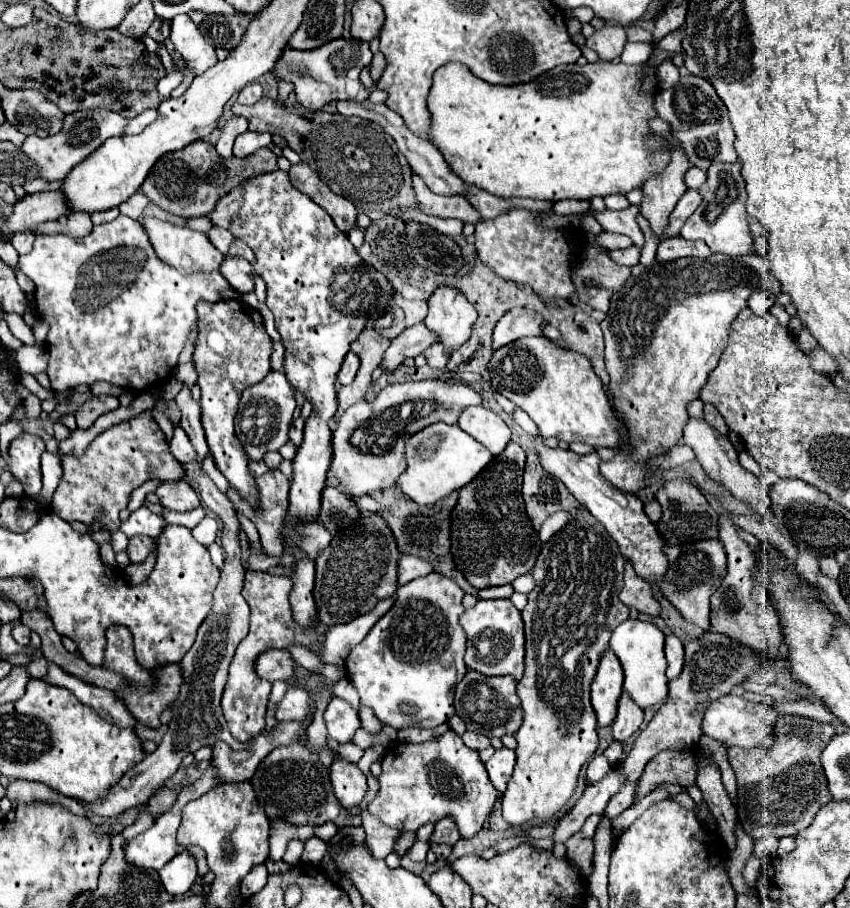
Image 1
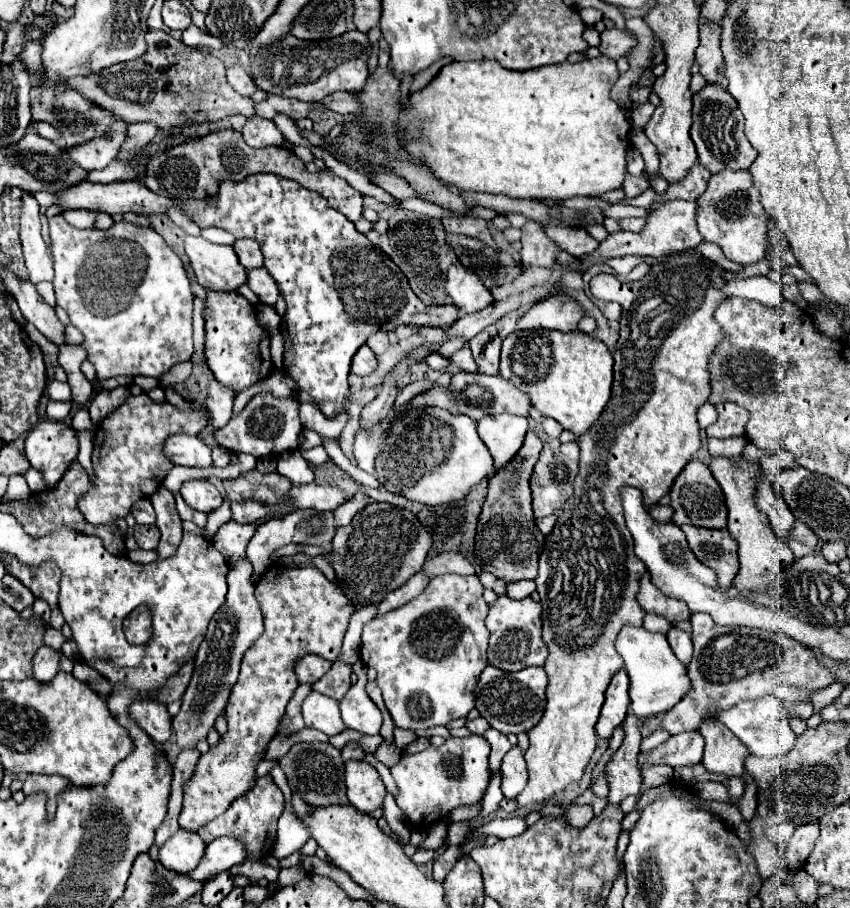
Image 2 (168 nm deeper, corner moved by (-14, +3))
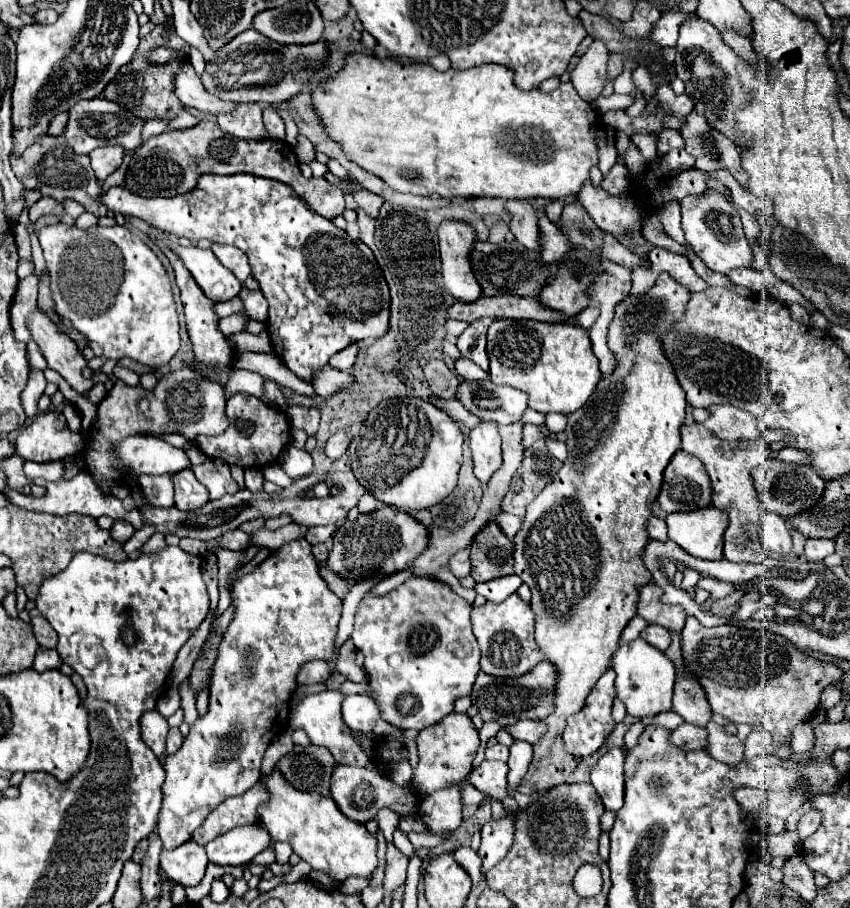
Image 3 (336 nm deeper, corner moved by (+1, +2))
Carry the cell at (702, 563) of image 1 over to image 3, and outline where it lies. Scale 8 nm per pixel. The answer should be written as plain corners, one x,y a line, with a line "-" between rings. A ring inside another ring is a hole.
707,507
691,513
671,513
665,517
669,527
669,539
681,549
699,559
717,561
723,559
723,533
727,529
727,517
719,509

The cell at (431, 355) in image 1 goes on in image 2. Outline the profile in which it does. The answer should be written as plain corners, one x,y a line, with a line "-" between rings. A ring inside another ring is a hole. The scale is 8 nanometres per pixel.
464,346
452,354
452,366
458,370
464,370
464,372
478,372
476,360
472,360
472,352
468,346

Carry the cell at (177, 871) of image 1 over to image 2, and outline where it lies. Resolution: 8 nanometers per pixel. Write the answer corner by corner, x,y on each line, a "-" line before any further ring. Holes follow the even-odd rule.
216,838
214,842
208,844
200,866
194,872
190,872
190,878
204,882
208,874
230,870
234,864
242,864
246,860
248,860
248,850
244,848
242,840

